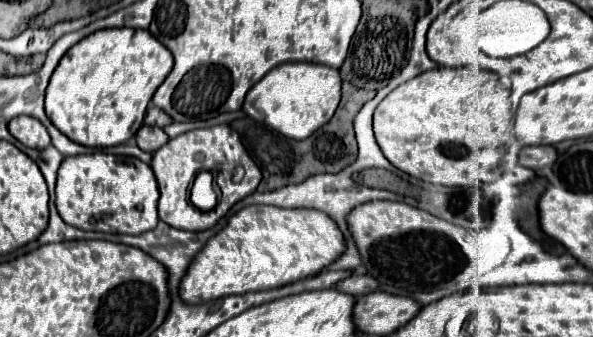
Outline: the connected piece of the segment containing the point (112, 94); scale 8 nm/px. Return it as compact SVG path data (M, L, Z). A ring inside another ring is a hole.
M98 30L66 52L45 92L45 112L70 140L84 146L116 146L136 136L148 102L172 70L172 54L148 30Z

